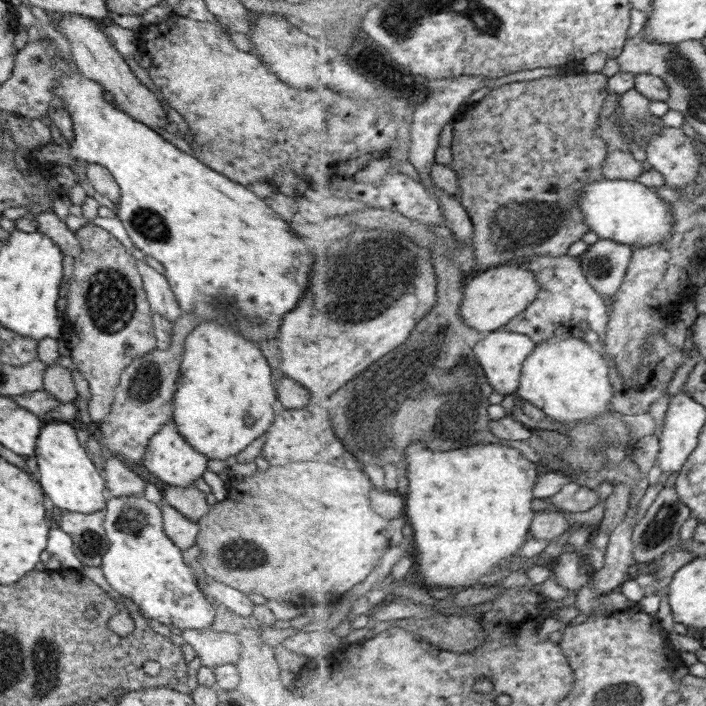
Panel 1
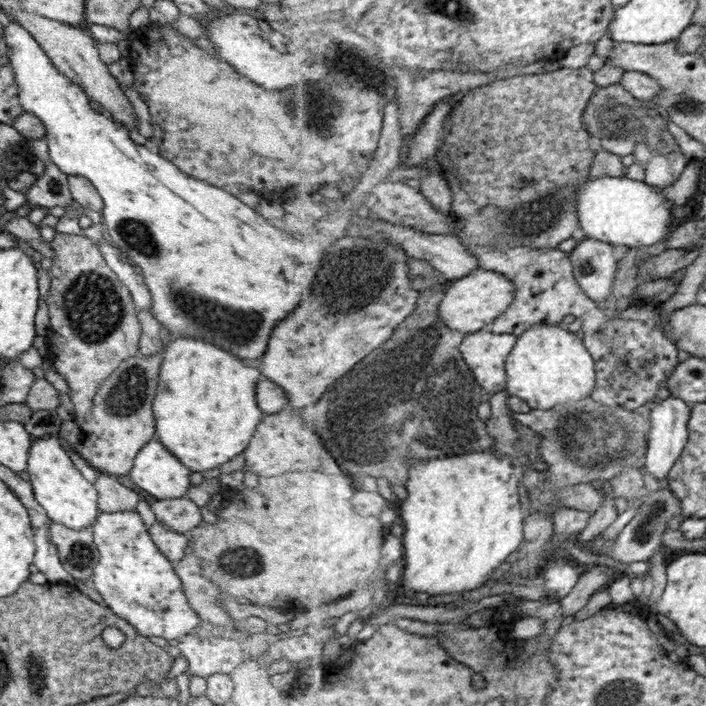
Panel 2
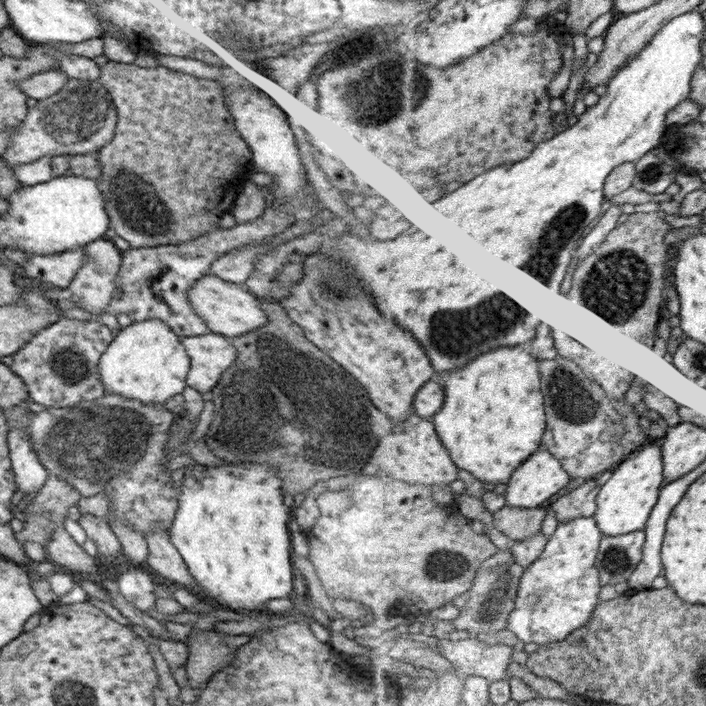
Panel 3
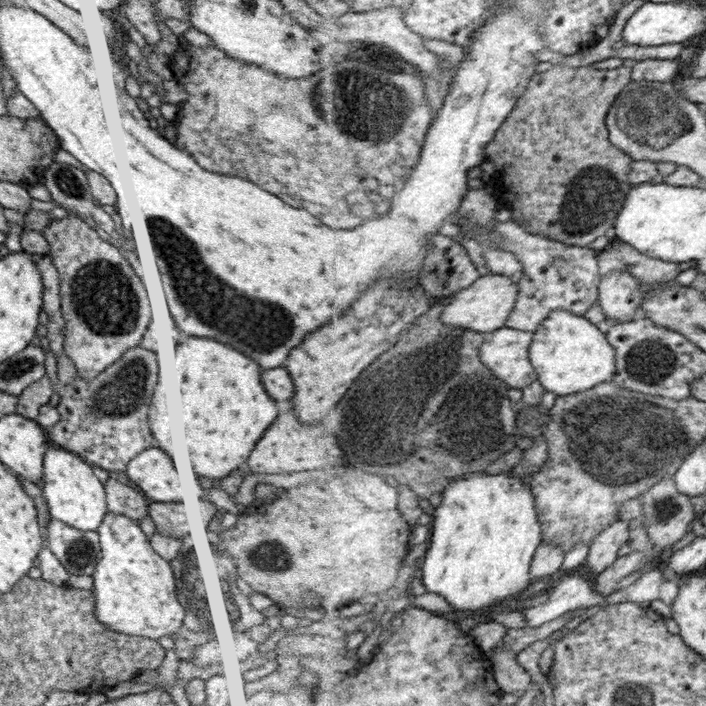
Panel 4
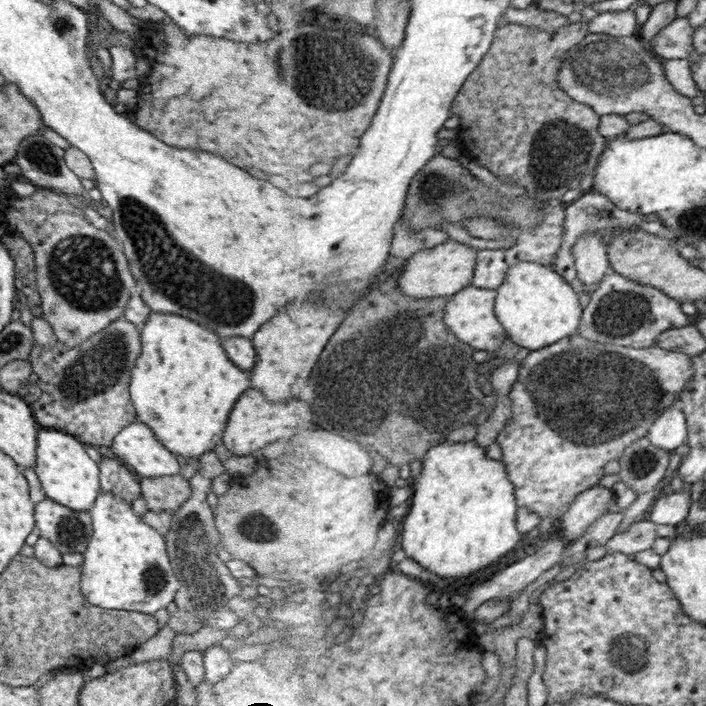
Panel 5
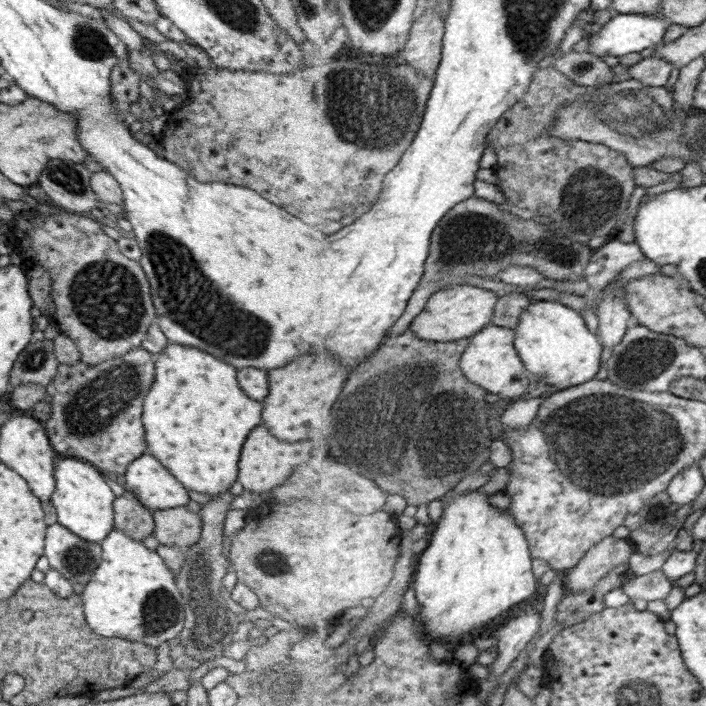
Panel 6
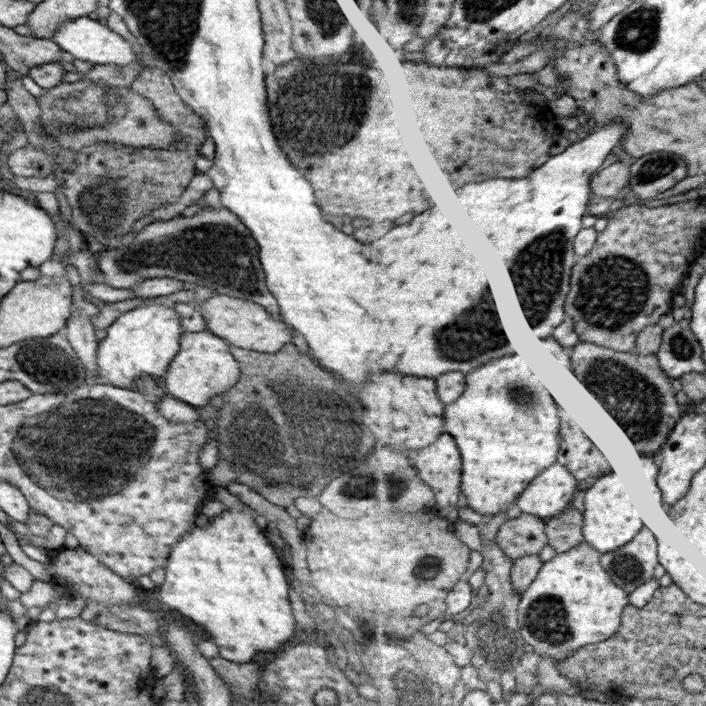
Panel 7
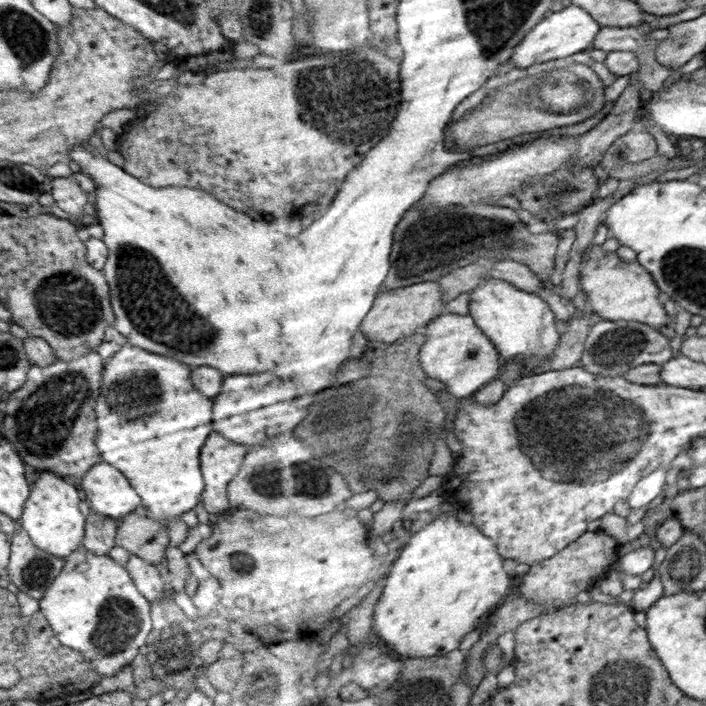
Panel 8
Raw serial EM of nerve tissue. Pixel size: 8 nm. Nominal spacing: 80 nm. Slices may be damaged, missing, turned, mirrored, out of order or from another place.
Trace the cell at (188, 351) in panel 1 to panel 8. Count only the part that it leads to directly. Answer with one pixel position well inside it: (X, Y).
(151, 423)

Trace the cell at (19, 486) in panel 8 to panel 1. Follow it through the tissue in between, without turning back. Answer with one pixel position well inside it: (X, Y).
(17, 429)

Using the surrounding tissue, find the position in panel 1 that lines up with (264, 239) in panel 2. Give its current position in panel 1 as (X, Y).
(281, 234)

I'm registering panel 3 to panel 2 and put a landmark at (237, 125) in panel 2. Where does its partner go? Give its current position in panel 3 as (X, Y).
(471, 107)

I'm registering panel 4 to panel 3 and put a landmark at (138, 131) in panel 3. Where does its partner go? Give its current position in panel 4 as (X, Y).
(587, 133)

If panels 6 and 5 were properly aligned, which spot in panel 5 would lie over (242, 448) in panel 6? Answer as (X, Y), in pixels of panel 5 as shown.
(225, 417)

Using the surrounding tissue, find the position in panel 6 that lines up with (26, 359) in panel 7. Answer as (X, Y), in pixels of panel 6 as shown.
(669, 353)

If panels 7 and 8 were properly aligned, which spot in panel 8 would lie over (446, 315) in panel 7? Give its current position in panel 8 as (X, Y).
(216, 309)

